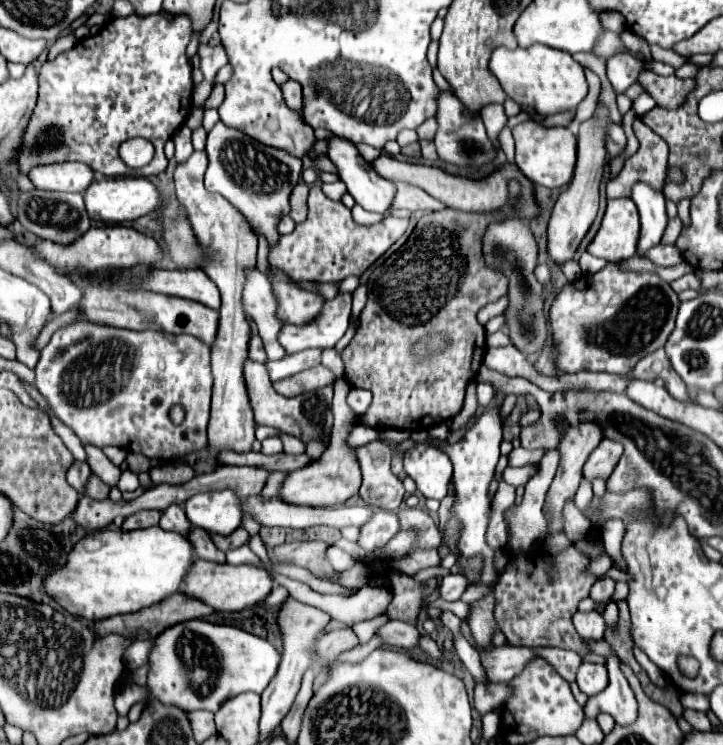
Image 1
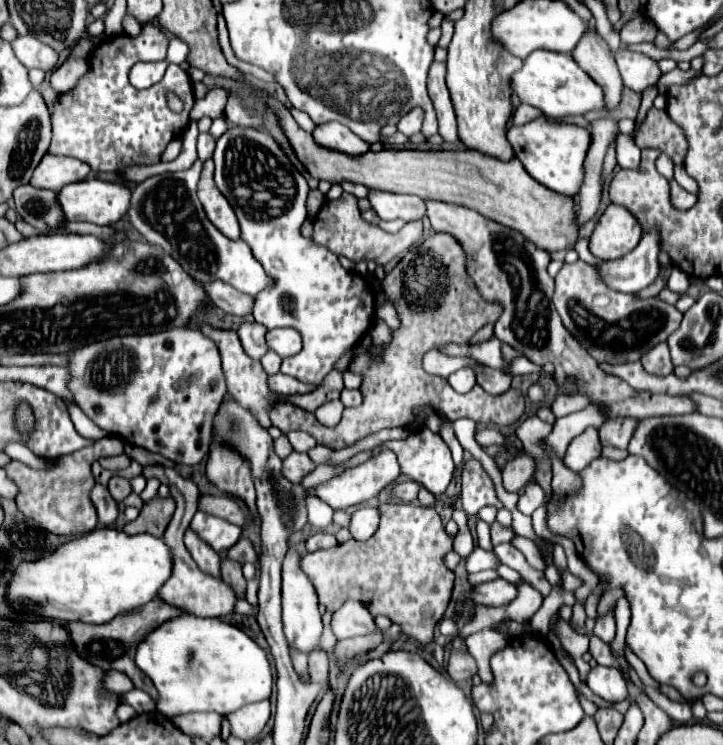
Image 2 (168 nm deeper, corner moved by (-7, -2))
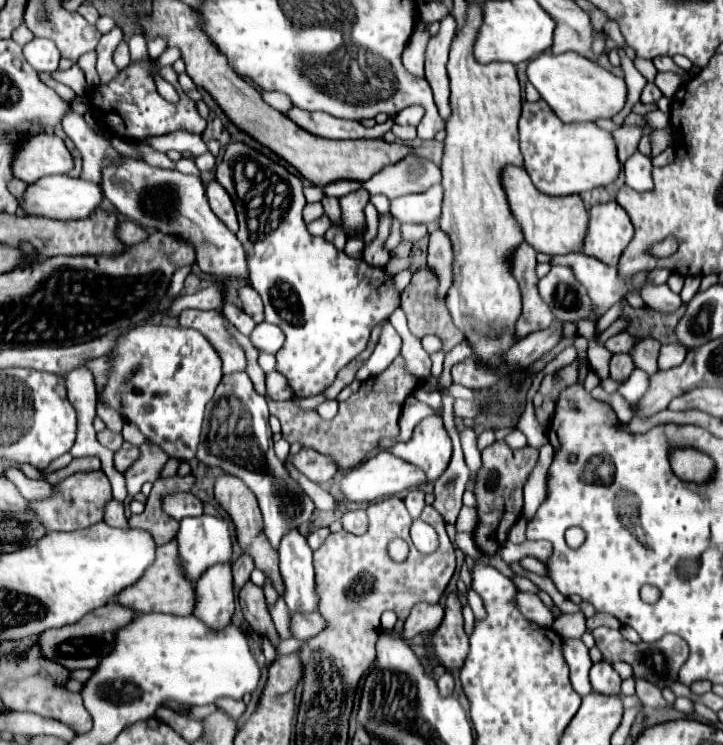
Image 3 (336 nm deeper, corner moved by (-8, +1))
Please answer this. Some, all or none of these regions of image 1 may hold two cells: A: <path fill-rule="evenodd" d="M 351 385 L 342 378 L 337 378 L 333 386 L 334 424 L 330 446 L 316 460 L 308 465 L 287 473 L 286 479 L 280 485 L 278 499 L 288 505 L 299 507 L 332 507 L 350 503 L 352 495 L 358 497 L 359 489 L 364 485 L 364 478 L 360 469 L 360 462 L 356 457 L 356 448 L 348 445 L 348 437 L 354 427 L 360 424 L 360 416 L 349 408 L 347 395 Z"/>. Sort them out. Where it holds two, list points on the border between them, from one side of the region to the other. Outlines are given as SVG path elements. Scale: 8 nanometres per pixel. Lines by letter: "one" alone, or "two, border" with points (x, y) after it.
A: one

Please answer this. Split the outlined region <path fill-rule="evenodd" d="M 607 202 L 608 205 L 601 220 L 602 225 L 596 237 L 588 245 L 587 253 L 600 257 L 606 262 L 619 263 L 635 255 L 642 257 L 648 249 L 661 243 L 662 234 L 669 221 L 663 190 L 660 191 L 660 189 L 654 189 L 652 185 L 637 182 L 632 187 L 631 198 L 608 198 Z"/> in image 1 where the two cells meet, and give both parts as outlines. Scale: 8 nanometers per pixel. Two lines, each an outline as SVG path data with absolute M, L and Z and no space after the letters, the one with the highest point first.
M643 182L634 184L631 199L638 208L640 216L640 239L637 255L642 257L648 249L661 243L669 219L666 211L666 198L663 190L654 189Z
M629 197L608 198L608 205L596 237L587 253L606 262L619 263L637 255L640 239L640 216Z

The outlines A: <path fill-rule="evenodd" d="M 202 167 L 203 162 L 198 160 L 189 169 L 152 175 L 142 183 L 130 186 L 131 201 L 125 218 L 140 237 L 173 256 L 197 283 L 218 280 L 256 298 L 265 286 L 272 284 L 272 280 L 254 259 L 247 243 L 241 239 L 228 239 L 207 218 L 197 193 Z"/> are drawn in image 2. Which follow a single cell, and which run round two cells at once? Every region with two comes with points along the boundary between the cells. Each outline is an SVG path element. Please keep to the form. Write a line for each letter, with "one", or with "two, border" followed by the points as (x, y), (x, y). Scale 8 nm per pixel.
A: one

